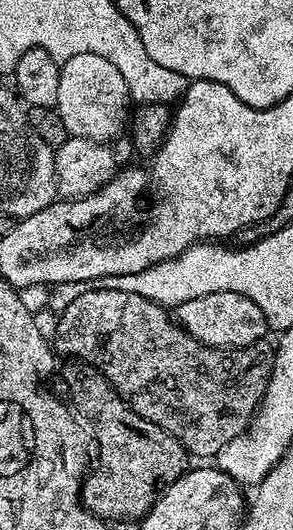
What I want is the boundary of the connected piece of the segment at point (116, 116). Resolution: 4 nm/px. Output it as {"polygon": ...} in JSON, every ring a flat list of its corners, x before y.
{"polygon":[[80,54,71,56,67,61,60,63,59,96,55,107,57,114,63,120,63,128,74,138,86,138,96,142,112,143,125,130,125,121,129,118,131,99,127,83,111,60,103,60,103,56,94,54]]}

